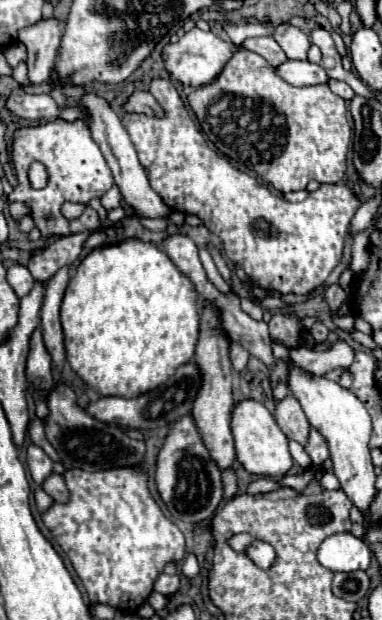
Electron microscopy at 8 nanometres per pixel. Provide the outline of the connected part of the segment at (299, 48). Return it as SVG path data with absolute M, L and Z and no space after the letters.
M278 25L274 35L272 35L278 45L284 49L284 53L288 55L288 59L308 59L308 49L310 49L310 37L292 25Z

